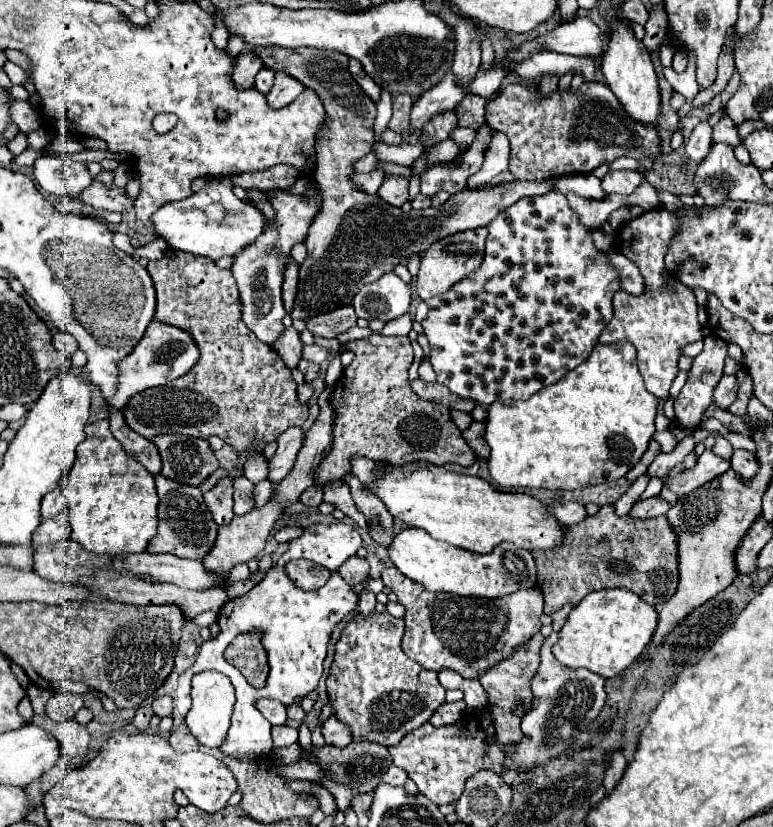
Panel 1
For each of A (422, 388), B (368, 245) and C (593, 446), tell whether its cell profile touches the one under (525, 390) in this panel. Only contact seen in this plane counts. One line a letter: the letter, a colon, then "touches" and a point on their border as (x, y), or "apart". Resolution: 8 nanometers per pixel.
A: touches (455, 392)
B: touches (514, 203)
C: touches (547, 384)

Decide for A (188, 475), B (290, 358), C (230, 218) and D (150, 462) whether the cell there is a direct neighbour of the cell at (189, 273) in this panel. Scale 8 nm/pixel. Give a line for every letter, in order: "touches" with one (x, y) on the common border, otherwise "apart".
A: touches (180, 434)
B: touches (281, 358)
C: touches (192, 253)
D: touches (132, 428)

